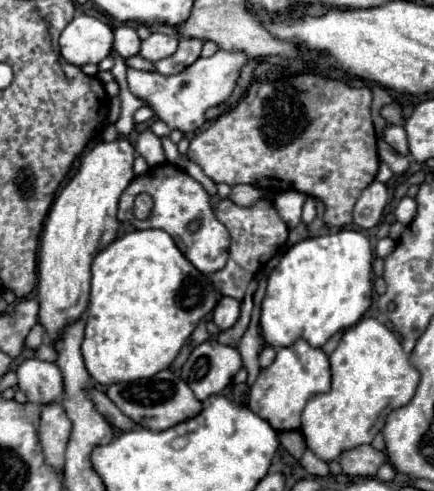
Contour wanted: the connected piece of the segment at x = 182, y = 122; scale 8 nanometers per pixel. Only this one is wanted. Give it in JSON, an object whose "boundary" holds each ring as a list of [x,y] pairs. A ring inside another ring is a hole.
{"boundary":[[[218,50],[214,56],[198,58],[194,64],[186,66],[182,72],[172,76],[128,68],[128,84],[130,92],[138,94],[138,98],[142,98],[158,114],[158,118],[162,118],[172,130],[178,128],[182,132],[192,132],[206,122],[204,112],[208,108],[222,104],[230,98],[236,80],[240,76],[240,68],[246,62],[248,62],[246,54],[230,54],[226,50]]]}

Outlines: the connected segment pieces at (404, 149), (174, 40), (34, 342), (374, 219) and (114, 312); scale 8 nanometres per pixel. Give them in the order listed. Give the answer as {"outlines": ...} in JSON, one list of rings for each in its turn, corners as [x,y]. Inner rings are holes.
{"outlines":[[[[386,126],[384,128],[384,140],[394,148],[398,150],[400,154],[408,154],[408,146],[406,146],[406,132],[402,130],[402,126]]],[[[152,32],[146,40],[142,40],[138,54],[150,62],[158,62],[162,58],[172,56],[176,52],[176,48],[178,48],[178,36]]],[[[38,322],[38,324],[32,326],[30,334],[26,336],[26,348],[28,350],[36,350],[44,340],[46,340],[46,332],[44,332],[44,326]]],[[[374,180],[368,188],[366,188],[366,196],[362,196],[358,200],[358,206],[356,206],[356,222],[362,226],[362,228],[372,228],[380,222],[382,218],[382,212],[384,212],[384,206],[388,202],[388,190],[382,182]]],[[[134,230],[116,238],[92,262],[90,304],[82,354],[90,376],[104,386],[134,382],[166,370],[202,318],[218,302],[212,280],[196,270],[164,230]]]]}

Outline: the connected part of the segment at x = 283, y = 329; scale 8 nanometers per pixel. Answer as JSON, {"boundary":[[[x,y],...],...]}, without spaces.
{"boundary":[[[356,230],[310,236],[290,246],[268,276],[260,328],[274,348],[292,346],[300,336],[320,348],[338,330],[350,328],[372,304],[372,246]]]}

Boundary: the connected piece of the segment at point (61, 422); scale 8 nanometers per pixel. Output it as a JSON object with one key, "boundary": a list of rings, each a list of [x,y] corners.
{"boundary":[[[60,402],[42,404],[40,416],[40,444],[44,450],[46,464],[52,466],[56,472],[62,472],[64,466],[64,452],[70,438],[72,422],[68,420]]]}

